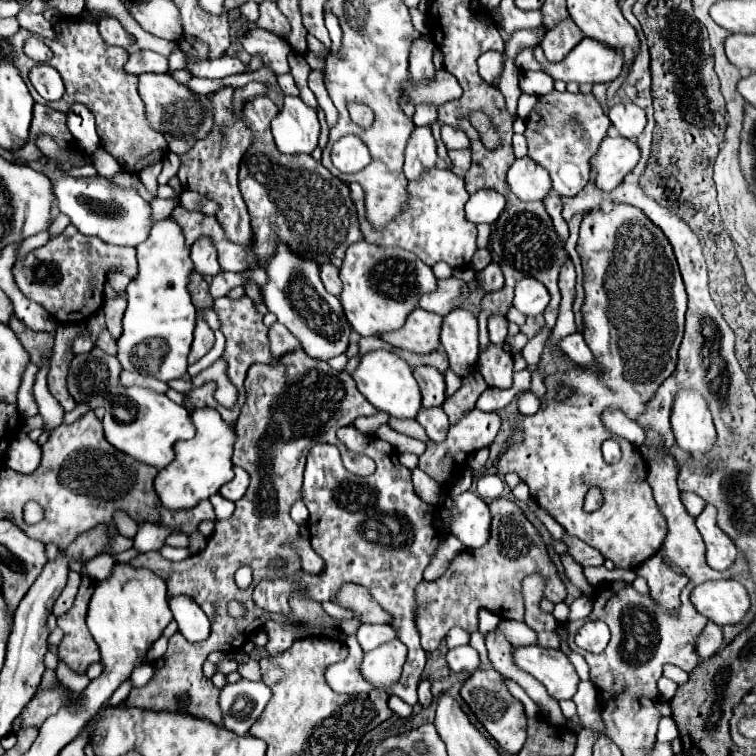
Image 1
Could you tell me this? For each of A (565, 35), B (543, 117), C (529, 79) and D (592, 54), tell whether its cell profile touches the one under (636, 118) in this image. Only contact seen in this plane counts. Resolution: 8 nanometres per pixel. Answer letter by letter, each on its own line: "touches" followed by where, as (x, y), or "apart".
A: apart
B: touches (608, 116)
C: apart
D: apart

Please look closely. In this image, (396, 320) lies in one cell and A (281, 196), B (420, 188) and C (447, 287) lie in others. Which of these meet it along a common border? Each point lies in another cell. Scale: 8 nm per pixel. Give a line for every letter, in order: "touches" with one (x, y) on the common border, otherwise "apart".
A: touches (350, 245)
B: touches (402, 248)
C: touches (428, 293)

